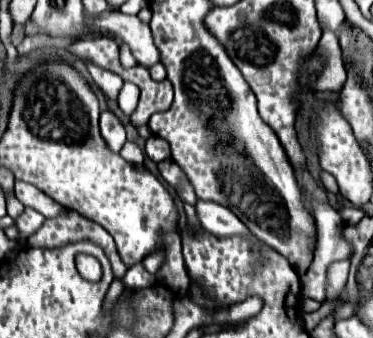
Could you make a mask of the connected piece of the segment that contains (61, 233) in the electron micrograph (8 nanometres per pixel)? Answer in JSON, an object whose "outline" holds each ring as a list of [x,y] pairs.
{"outline":[[[69,210],[67,216],[45,220],[45,224],[33,236],[29,236],[27,242],[29,242],[29,246],[37,246],[37,248],[57,248],[57,246],[63,246],[63,244],[69,244],[75,240],[91,240],[91,242],[99,244],[105,250],[105,254],[111,262],[113,274],[117,278],[123,278],[125,272],[129,270],[123,264],[121,256],[117,254],[117,246],[109,232],[73,210]]]}

